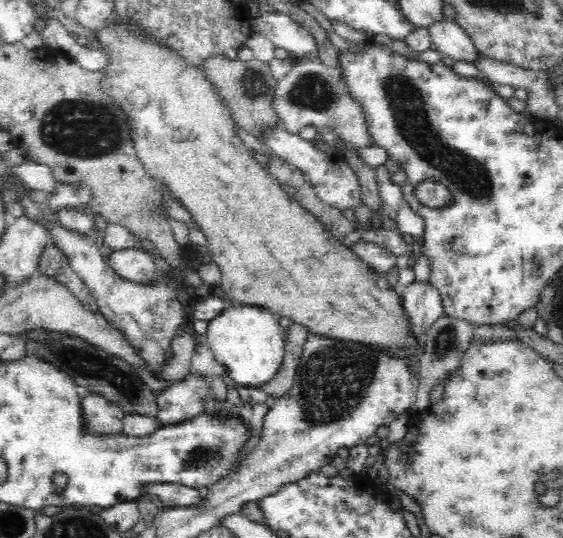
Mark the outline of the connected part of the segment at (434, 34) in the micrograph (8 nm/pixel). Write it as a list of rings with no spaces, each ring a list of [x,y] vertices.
[[[445,21],[434,24],[430,29],[432,47],[448,63],[465,61],[471,65],[481,63],[482,53],[475,48],[472,38],[455,23]]]

